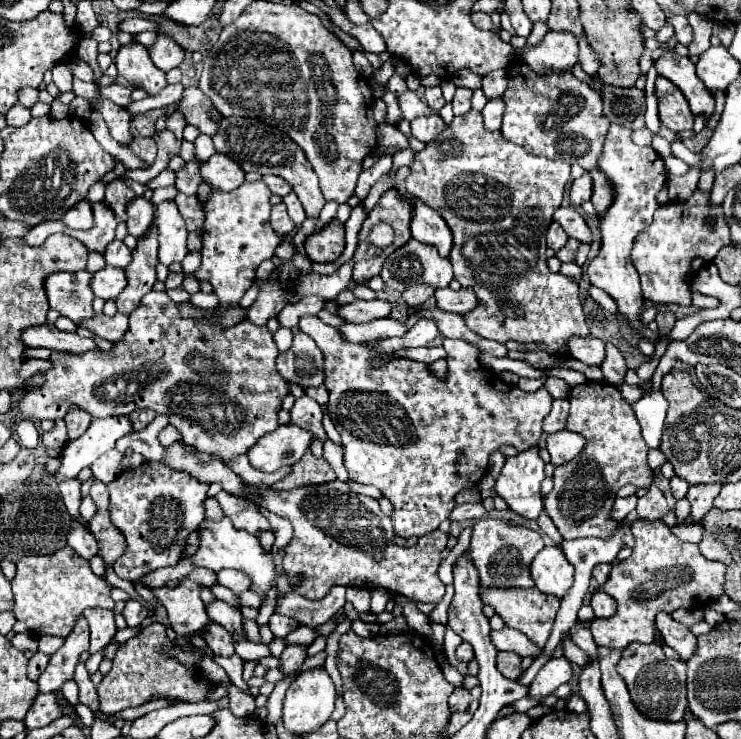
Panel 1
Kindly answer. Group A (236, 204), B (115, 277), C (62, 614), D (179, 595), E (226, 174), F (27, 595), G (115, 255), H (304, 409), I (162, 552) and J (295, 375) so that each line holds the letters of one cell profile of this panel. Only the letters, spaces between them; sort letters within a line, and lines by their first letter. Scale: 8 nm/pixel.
A
B
C F
D
E
G
H
I
J

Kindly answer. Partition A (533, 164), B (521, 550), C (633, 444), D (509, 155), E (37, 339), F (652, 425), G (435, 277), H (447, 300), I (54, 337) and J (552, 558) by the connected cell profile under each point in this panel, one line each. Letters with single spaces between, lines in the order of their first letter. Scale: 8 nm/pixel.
A D
B
C
E I
F
G
H
J

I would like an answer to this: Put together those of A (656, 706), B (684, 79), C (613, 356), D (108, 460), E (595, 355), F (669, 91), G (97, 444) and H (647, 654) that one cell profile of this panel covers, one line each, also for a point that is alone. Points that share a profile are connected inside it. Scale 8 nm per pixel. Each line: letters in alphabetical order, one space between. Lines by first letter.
A H
B
C
D
E
F
G

